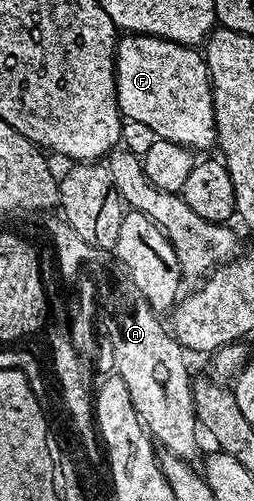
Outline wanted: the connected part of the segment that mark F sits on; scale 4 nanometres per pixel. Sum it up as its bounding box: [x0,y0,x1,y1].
[114,33,218,151]

